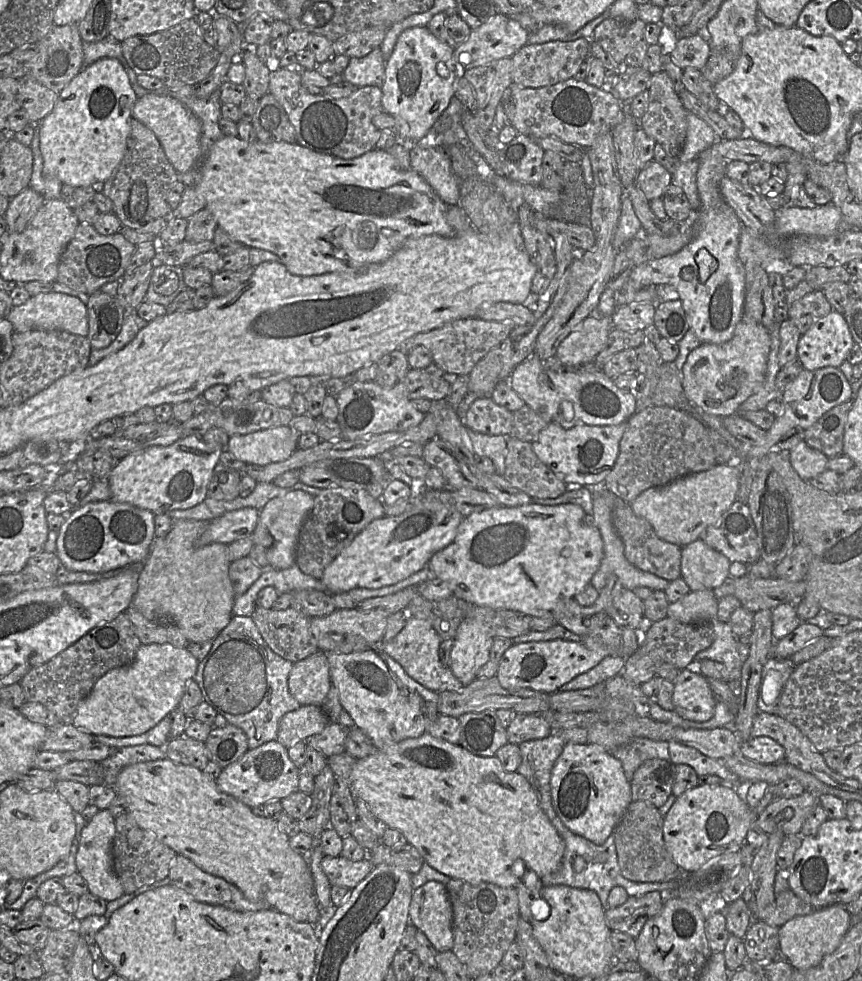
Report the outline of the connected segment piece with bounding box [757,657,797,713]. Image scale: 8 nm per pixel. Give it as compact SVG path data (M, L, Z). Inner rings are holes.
M768 658L762 670L762 682L757 701L759 711L774 713L783 687L796 666L790 658Z

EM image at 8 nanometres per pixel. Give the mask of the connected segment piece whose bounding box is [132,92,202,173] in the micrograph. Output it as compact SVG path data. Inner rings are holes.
M149 92L136 100L132 117L154 133L177 173L185 173L194 166L200 154L202 125L190 109L179 100L169 95Z

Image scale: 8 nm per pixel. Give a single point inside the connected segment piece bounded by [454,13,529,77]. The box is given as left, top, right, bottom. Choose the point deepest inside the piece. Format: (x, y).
(501, 36)

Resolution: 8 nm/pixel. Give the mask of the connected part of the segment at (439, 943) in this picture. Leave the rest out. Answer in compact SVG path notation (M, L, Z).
M428 881L413 890L409 921L426 935L437 952L452 950L453 910L445 885Z

